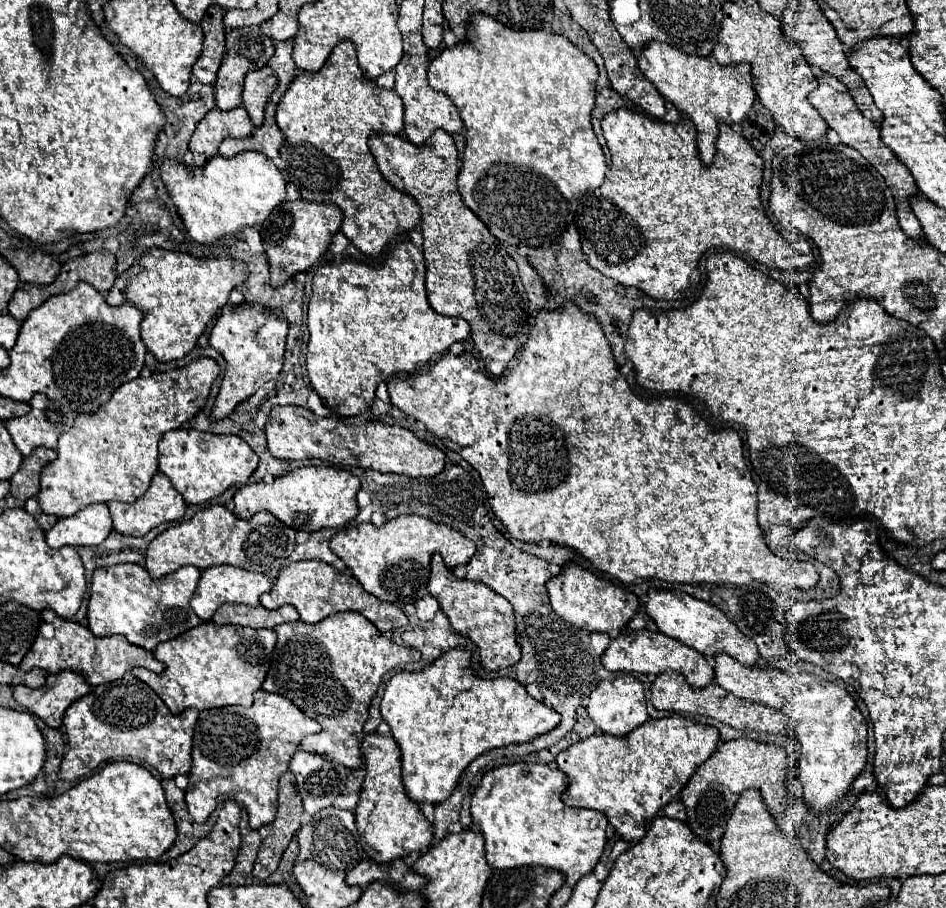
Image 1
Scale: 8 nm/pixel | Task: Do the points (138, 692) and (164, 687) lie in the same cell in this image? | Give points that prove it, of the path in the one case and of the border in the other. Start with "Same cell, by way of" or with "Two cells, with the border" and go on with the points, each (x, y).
Two cells, with the border (131, 672), (137, 679), (144, 681), (157, 693), (171, 713), (178, 715), (190, 708), (200, 710)

